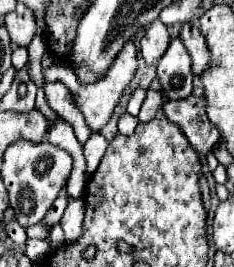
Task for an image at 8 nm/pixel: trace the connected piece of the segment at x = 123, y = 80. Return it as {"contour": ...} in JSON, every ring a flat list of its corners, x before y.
{"contour":[[127,41,125,47,123,47,123,51,117,55,113,67,109,69,109,73,107,73,99,83,93,83,93,85,91,85,91,87,93,87,91,91,87,91,87,85,79,83,79,79,75,77,73,71,67,69,67,67,57,67,54,63,46,70,45,80,46,82,61,81,70,91,73,91,73,95,75,95,75,99,77,99,77,105,79,105,79,109,83,111,85,123,87,123,87,127,91,129,91,133,95,135,95,133,99,133,99,131,107,125,107,121,111,119,113,109,119,105,121,95,125,93,125,89,127,89,129,83,133,81,135,71,137,71,135,45,133,45,133,41]]}

